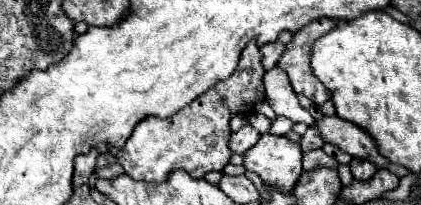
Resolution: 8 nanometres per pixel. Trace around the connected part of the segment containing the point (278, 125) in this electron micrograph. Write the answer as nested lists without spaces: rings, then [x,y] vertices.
[[[278,116],[278,118],[272,122],[270,132],[272,132],[272,134],[280,134],[280,136],[284,136],[286,132],[292,130],[292,126],[294,126],[292,120],[288,120],[288,118],[284,118],[284,116]]]

